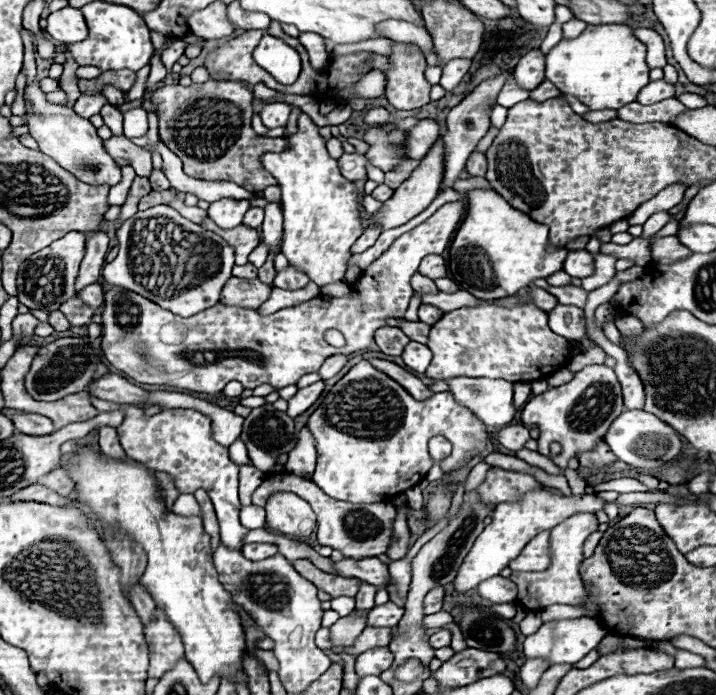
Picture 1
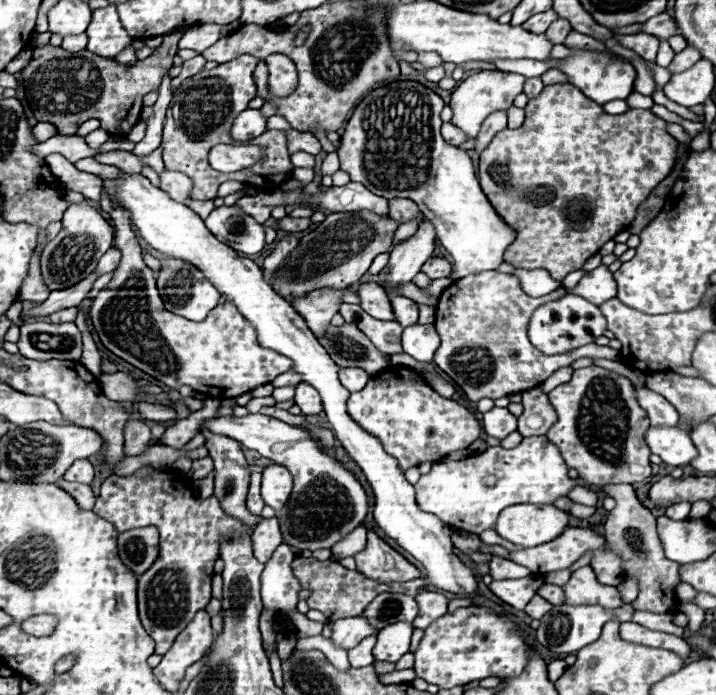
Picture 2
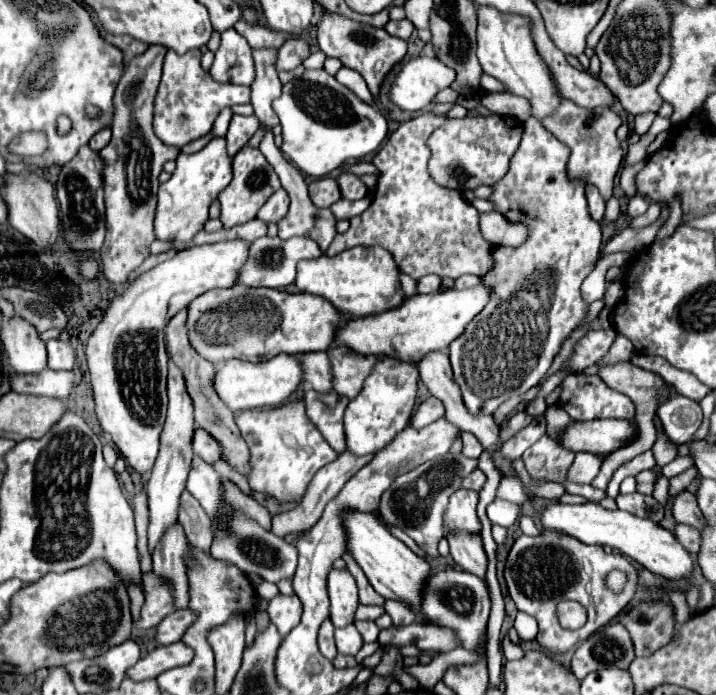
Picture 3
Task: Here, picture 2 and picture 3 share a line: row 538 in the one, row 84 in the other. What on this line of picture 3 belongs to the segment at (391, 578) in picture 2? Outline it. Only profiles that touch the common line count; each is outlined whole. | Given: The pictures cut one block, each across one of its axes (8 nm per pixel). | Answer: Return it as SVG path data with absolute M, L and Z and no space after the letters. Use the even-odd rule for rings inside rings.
M324 10L322 22L318 26L318 44L326 56L338 58L346 68L356 70L366 80L366 84L374 96L378 96L380 86L382 86L384 78L388 76L388 72L392 70L392 66L398 64L406 54L406 42L390 36L384 28L360 24L350 18L332 14L328 10Z

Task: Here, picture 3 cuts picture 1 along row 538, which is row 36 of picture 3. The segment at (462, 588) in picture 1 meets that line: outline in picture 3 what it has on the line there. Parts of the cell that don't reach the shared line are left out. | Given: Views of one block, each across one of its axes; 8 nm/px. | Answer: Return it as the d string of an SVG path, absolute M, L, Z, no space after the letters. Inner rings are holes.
M480 6L478 8L478 62L482 70L496 80L504 82L508 92L524 96L532 104L532 116L542 120L548 114L552 114L558 104L560 96L556 92L556 86L552 82L552 76L548 72L548 66L544 60L538 56L532 34L530 34L530 22L524 16L512 16L498 12L496 8Z

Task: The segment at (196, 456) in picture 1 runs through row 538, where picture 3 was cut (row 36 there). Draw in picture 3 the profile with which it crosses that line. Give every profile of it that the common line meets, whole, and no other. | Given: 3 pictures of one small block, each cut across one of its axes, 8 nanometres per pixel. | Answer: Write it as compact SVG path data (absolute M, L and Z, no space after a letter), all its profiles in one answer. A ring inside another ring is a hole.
M234 28L222 34L222 44L214 54L214 64L210 76L222 84L240 84L250 86L254 80L254 60L252 48L244 36Z

